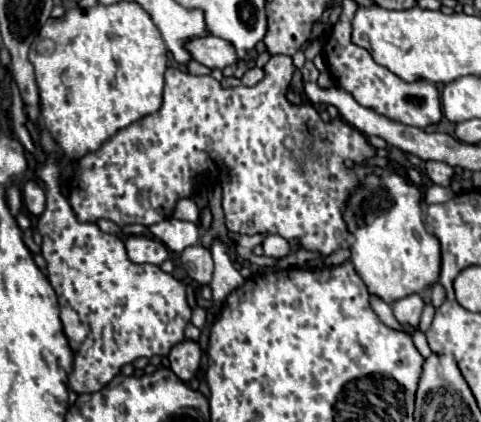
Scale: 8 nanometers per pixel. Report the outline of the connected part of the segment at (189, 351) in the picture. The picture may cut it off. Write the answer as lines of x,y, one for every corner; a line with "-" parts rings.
184,340
180,344
176,344
176,348
172,348
168,360
170,360
170,370
182,380
182,382
190,382
198,368
200,368
200,346
196,342

